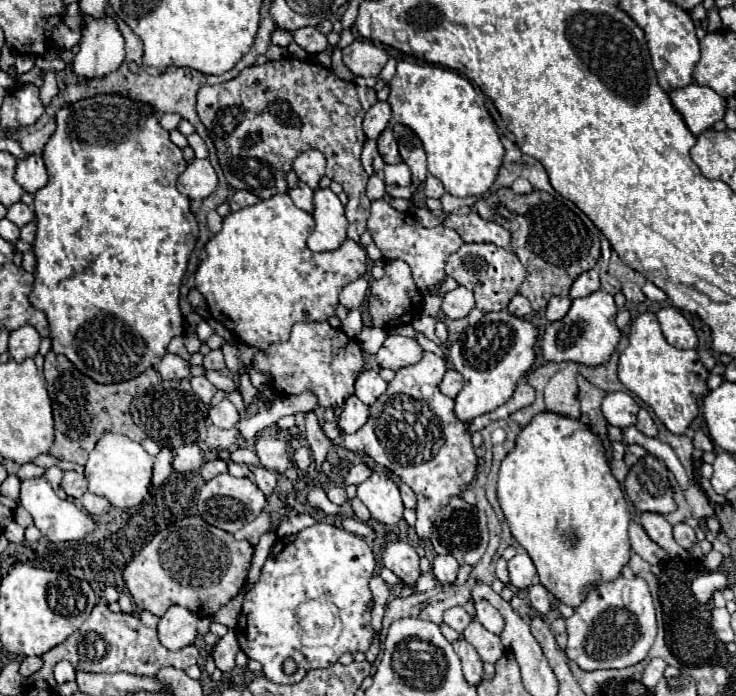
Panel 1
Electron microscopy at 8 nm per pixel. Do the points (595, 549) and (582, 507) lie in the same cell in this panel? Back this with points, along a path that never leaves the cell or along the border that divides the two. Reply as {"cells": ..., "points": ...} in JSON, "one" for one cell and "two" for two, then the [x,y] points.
{"cells":"one","points":[[583,529]]}

